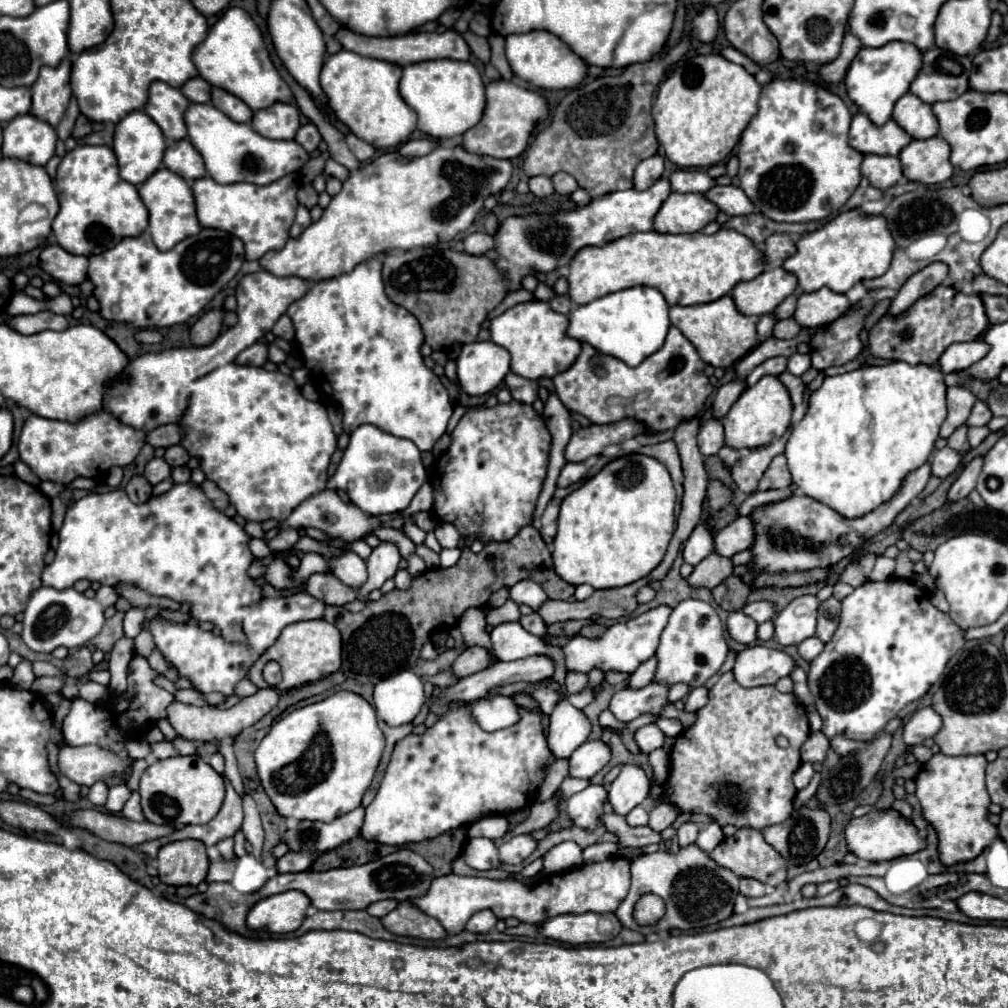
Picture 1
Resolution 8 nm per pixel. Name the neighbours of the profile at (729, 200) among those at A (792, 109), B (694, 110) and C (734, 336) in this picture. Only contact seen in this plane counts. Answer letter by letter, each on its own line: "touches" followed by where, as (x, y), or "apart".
A: touches (747, 196)
B: apart
C: apart

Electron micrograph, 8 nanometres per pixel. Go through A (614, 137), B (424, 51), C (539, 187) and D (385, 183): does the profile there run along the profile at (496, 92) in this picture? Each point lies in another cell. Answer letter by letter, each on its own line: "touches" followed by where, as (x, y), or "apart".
A: touches (528, 143)
B: apart
C: apart
D: touches (481, 154)

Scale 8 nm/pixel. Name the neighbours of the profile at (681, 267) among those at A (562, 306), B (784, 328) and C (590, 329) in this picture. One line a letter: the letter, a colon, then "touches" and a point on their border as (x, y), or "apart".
A: touches (571, 299)
B: apart
C: touches (628, 288)

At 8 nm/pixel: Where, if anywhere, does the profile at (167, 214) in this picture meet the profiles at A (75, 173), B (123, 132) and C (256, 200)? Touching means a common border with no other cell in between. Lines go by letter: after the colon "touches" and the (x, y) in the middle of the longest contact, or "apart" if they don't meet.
A: touches (144, 206)
B: touches (149, 176)
C: touches (195, 205)

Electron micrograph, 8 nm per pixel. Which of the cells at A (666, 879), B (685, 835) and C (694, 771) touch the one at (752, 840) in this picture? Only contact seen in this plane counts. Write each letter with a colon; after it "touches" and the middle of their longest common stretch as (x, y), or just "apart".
A: touches (722, 866)
B: apart
C: touches (749, 826)

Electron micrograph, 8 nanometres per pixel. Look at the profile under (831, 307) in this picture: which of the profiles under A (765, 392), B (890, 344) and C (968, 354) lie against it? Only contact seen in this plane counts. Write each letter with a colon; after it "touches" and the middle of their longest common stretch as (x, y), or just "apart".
A: apart
B: apart
C: apart

